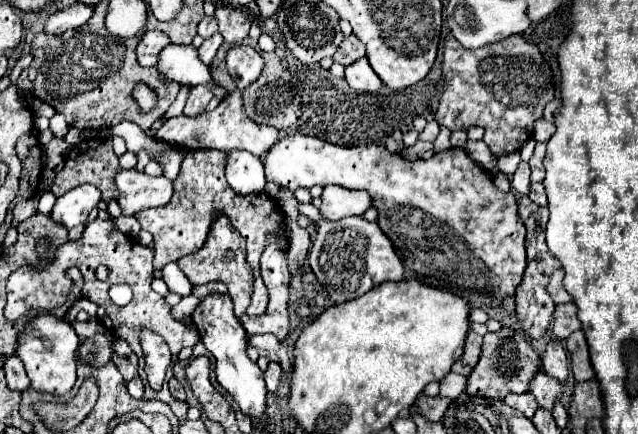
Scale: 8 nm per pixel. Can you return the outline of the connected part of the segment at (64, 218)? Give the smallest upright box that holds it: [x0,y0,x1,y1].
[51,184,101,230]

